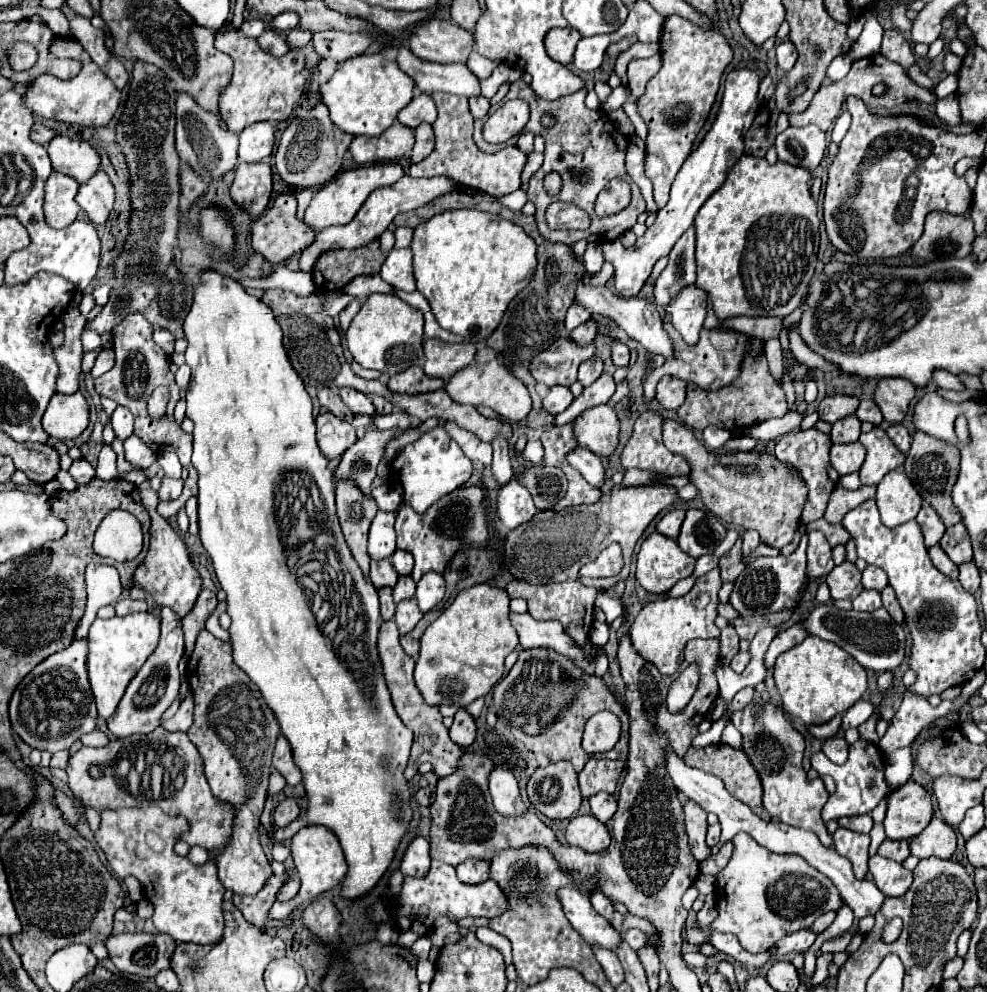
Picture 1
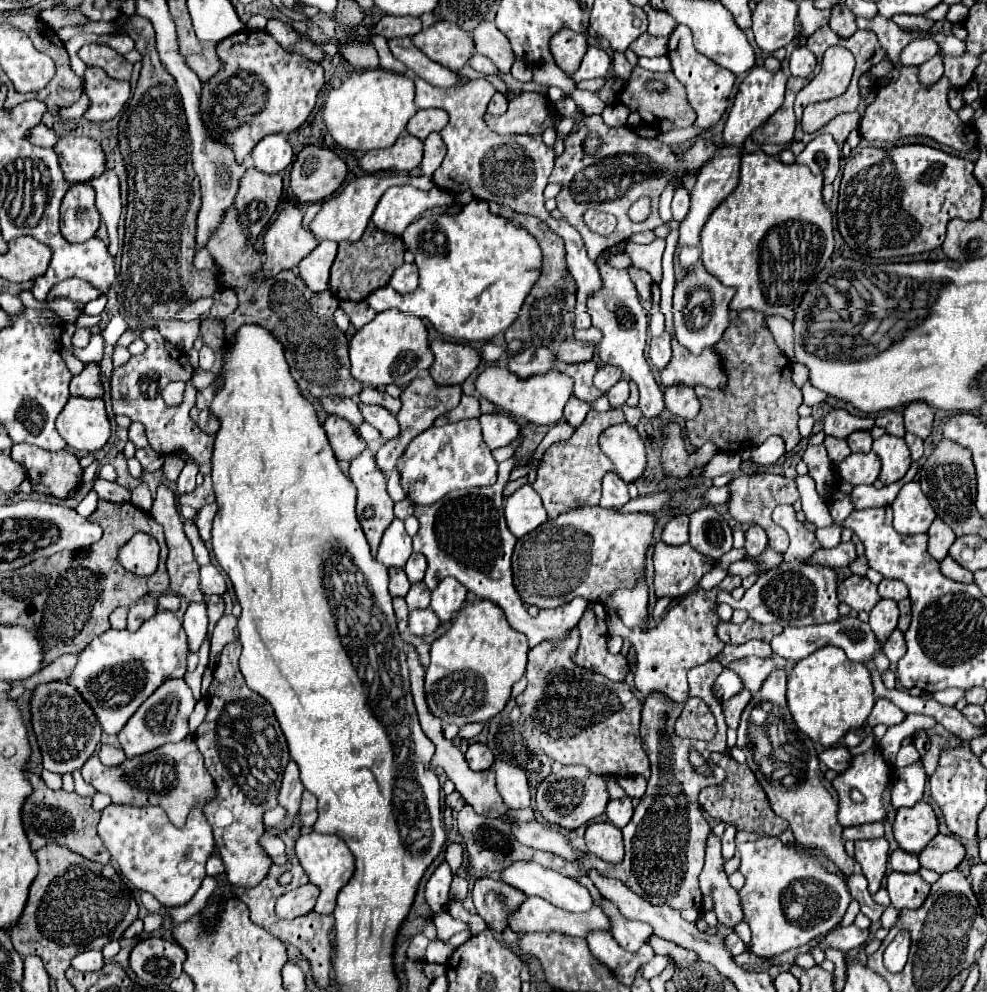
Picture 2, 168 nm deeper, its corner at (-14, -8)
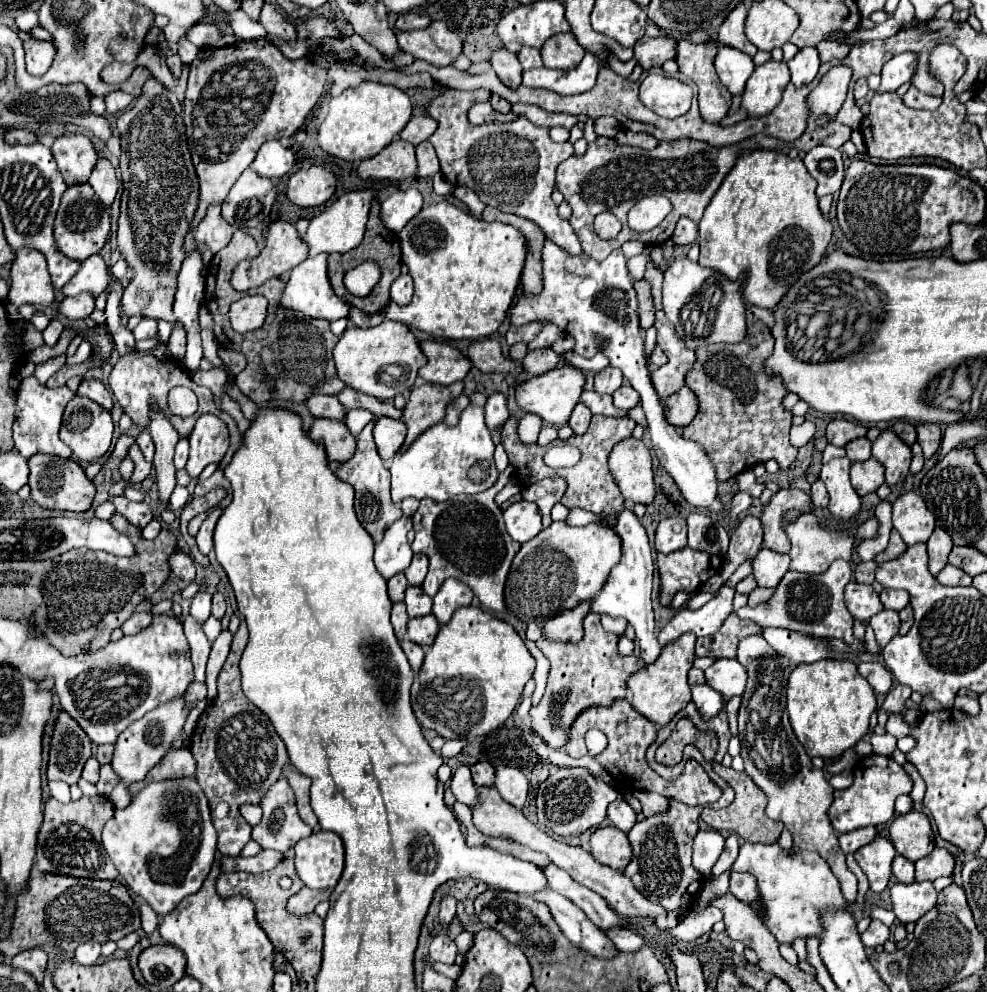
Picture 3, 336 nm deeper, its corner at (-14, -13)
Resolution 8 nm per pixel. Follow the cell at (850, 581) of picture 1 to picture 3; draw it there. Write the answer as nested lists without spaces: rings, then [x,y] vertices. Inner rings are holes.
[[[849,582],[845,586],[845,606],[859,622],[867,622],[873,614],[883,610],[879,594],[871,586],[857,582]]]

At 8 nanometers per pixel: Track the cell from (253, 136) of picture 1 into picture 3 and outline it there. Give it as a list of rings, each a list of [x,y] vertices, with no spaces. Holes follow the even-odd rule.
[[[269,140],[259,148],[251,168],[265,178],[281,178],[289,174],[289,170],[293,168],[293,162],[295,162],[295,156],[289,148],[281,146],[279,140]]]

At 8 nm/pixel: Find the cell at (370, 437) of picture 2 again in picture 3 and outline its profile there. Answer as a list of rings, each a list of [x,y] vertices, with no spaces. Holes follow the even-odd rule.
[[[359,408],[359,410],[347,410],[347,420],[345,420],[345,424],[349,426],[349,430],[351,430],[353,436],[359,436],[361,430],[363,430],[373,418],[375,418],[375,416],[373,416],[371,412],[363,410],[363,408]]]

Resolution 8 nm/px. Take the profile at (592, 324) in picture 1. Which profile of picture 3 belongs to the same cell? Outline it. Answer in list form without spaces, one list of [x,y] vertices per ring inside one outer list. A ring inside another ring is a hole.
[[[537,348],[527,352],[527,356],[523,358],[523,368],[525,372],[539,376],[545,374],[553,368],[557,368],[561,364],[561,356],[557,356],[557,352],[553,352],[551,348]]]

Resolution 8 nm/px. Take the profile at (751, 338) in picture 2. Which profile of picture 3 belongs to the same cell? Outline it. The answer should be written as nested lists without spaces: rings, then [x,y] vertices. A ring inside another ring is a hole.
[[[747,310],[747,336],[737,344],[699,346],[699,350],[695,350],[695,368],[685,378],[685,384],[699,398],[699,412],[693,422],[683,428],[683,438],[705,448],[719,472],[717,480],[729,480],[769,458],[775,458],[781,468],[789,468],[797,458],[797,448],[789,442],[793,414],[783,408],[787,388],[779,376],[765,372],[765,360],[773,354],[775,338],[769,328],[757,320],[759,318]]]

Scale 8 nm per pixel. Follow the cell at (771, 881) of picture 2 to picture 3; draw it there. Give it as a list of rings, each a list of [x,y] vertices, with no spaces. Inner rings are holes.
[[[745,842],[739,850],[739,856],[733,864],[735,872],[751,872],[757,878],[757,890],[759,890],[759,912],[755,912],[759,916],[759,920],[767,926],[767,930],[777,938],[779,944],[787,944],[793,946],[793,940],[797,938],[809,938],[809,936],[821,936],[823,932],[823,916],[821,912],[825,908],[835,908],[841,910],[847,906],[847,900],[843,896],[841,884],[835,878],[835,874],[831,872],[829,864],[821,858],[819,852],[805,852],[801,848],[789,848],[783,850],[777,842],[775,844],[751,844]]]

